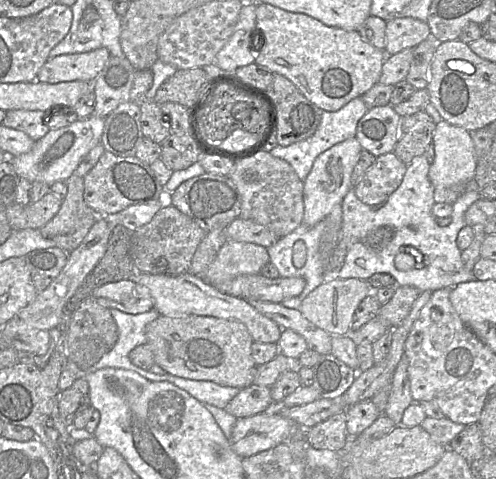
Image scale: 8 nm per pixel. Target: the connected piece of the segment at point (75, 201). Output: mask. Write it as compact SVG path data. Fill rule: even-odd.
M74 173L65 183L68 191L59 211L40 232L53 240L55 247L70 253L81 244L98 217L84 201L84 177Z

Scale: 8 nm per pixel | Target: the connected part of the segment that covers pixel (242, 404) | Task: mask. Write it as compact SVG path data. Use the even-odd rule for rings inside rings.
M252 384L242 388L225 410L239 419L268 411L272 403L270 387Z

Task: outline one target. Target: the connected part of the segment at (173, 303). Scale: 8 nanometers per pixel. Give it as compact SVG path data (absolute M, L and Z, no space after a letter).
M135 271L131 280L149 289L154 301L154 310L163 316L171 318L206 316L236 320L243 323L251 334L253 341L259 343L277 343L281 336L283 329L256 310L247 300L220 292L201 276L189 272L179 275L166 275Z

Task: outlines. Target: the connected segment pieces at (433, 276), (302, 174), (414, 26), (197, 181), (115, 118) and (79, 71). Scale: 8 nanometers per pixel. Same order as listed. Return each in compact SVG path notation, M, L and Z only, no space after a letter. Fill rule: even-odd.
M424 155L414 157L407 165L400 186L379 207L364 204L356 197L353 189L348 191L341 204L340 229L340 238L345 241L346 257L337 273L338 278L367 280L375 273L388 273L395 279L397 286L411 286L420 292L452 288L476 279L472 270L464 266L462 251L457 247L456 239L460 229L466 225L465 212L480 199L479 190L475 186L465 190L452 204L451 223L440 227L432 213L435 188L428 176L429 167ZM398 254L413 257L415 268L397 269L394 261Z
M356 97L338 111L324 111L317 130L309 138L286 147L277 145L269 153L276 158L288 162L298 175L299 179L304 182L312 169L315 159L320 154L340 142L356 137L358 122L367 111L368 108L363 102L362 97Z
M396 18L386 22L386 55L414 48L431 38L428 23L411 18Z
M207 172L183 182L172 193L172 205L189 216L206 232L226 228L240 216L241 212L240 194L229 176Z
M128 100L105 117L101 137L105 151L120 157L134 157L143 138L141 104Z
M106 48L86 53L49 58L37 74L36 81L57 84L70 81L93 82L111 57Z

